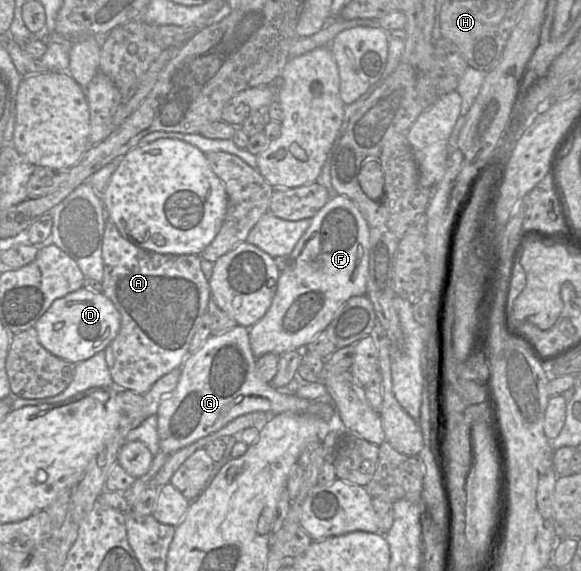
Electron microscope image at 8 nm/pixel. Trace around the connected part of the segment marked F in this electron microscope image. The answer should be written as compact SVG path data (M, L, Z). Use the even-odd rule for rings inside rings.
M342 195L331 196L328 202L310 219L311 223L302 237L295 245L293 251L289 255L289 266L280 273L274 298L271 306L264 317L256 324L249 328L250 346L254 356L258 359L267 353L282 355L283 353L305 349L306 346L323 330L325 330L338 309L352 296L365 295L367 278L368 278L368 262L369 262L369 227L357 206L347 197Z

